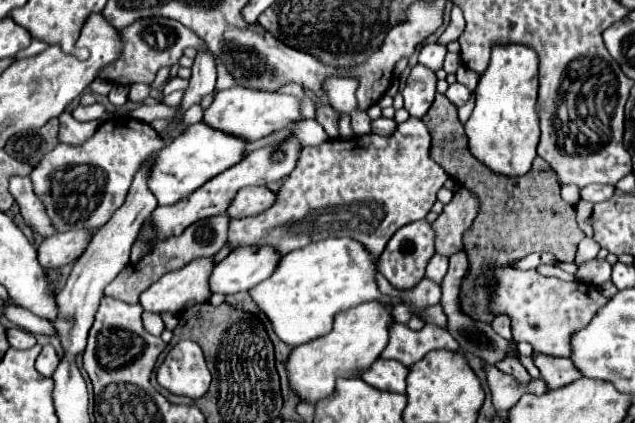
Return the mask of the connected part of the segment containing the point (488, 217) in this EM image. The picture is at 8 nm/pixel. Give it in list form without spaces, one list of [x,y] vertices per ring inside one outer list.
[[[440,93],[422,121],[432,135],[432,159],[450,175],[452,181],[456,181],[460,187],[468,187],[468,191],[476,193],[480,199],[480,215],[476,215],[472,227],[464,233],[464,249],[470,259],[470,271],[460,287],[460,307],[470,319],[488,323],[494,315],[488,313],[492,283],[486,283],[486,271],[482,271],[486,263],[510,265],[518,257],[532,251],[546,251],[554,253],[554,257],[560,261],[574,261],[576,247],[584,239],[584,233],[576,225],[574,207],[562,201],[556,175],[544,159],[536,157],[532,169],[522,177],[492,173],[468,151],[468,139],[462,123],[458,121],[458,111]]]

